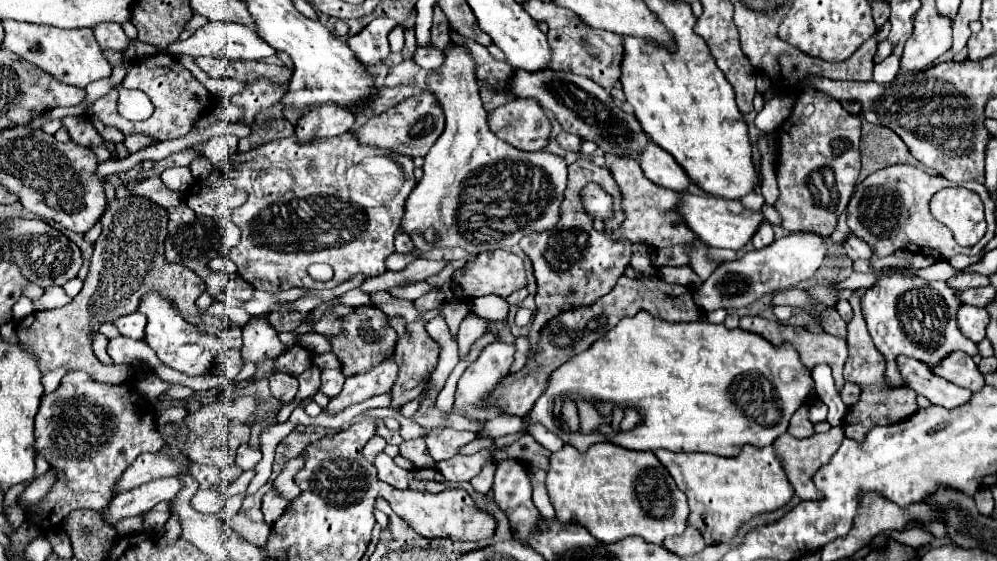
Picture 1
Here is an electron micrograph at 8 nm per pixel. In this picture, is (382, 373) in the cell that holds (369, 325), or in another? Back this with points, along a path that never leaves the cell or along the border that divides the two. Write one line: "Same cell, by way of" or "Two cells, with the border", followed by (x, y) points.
Two cells, with the border (346, 377), (369, 371), (376, 363), (380, 363), (386, 355), (393, 354)

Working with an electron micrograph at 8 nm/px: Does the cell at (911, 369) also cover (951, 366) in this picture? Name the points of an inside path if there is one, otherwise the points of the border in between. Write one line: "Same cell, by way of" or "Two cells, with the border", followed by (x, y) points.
Two cells, with the border (934, 373), (961, 388), (970, 390), (972, 394)

